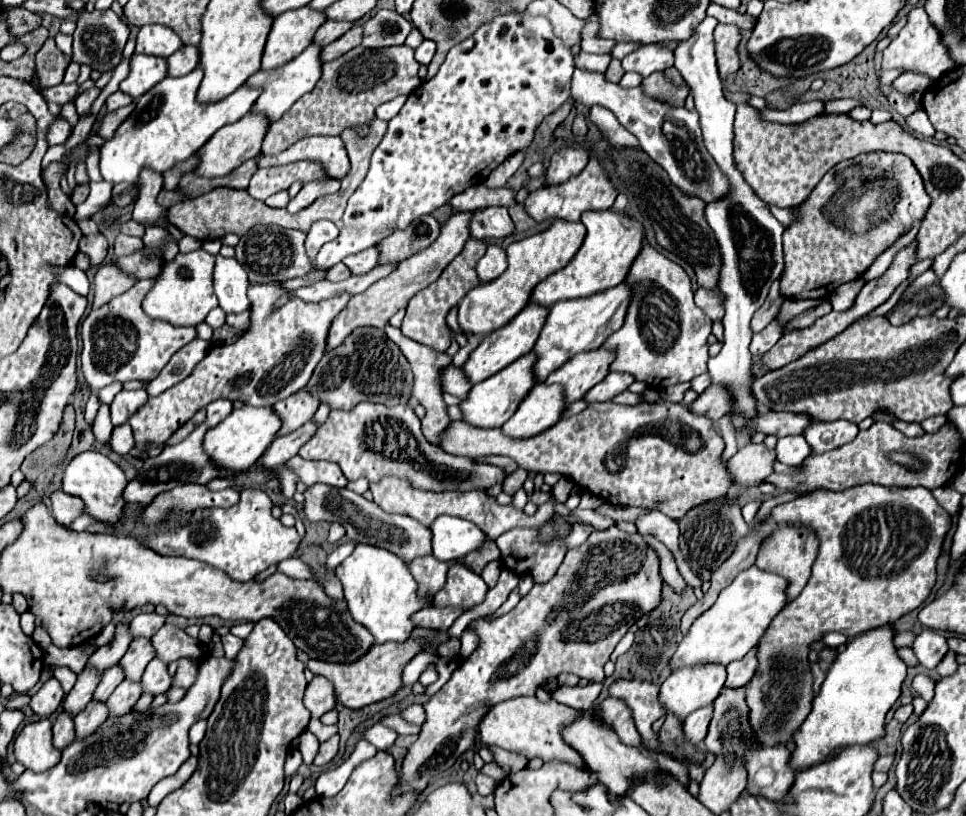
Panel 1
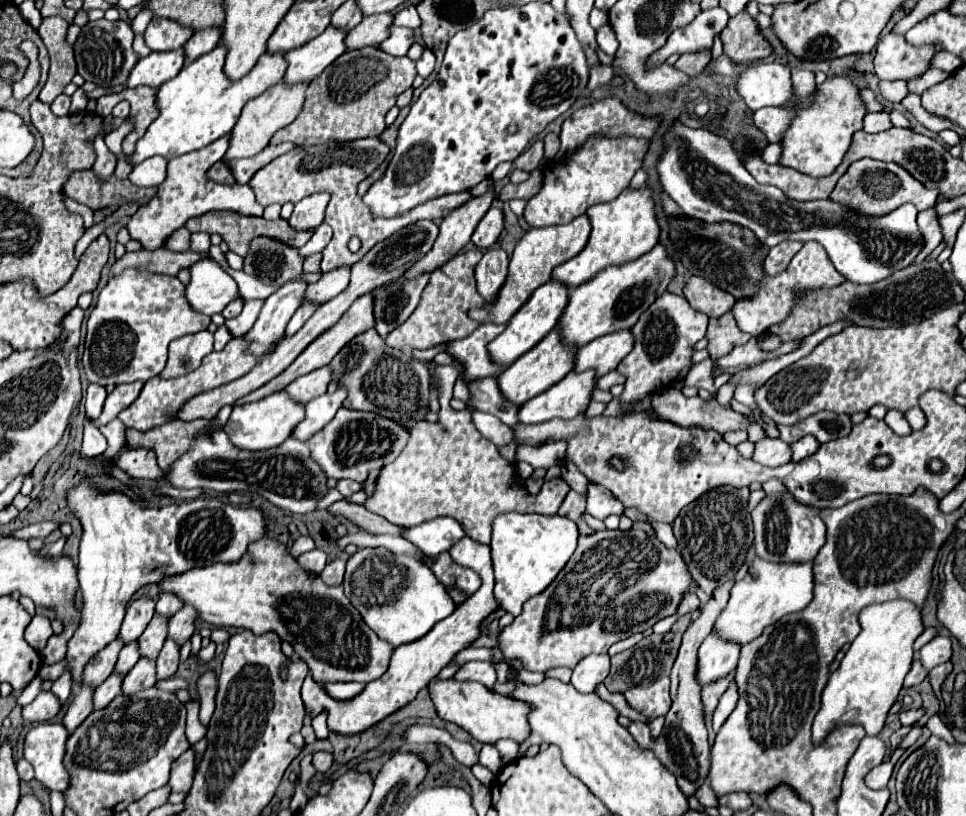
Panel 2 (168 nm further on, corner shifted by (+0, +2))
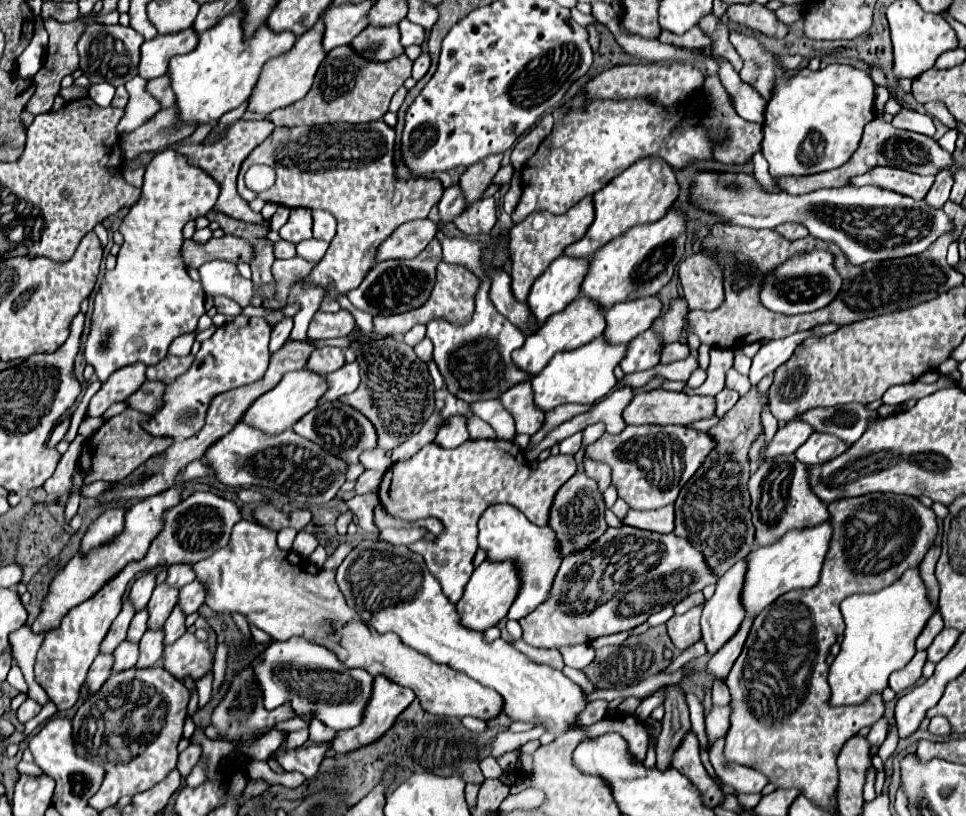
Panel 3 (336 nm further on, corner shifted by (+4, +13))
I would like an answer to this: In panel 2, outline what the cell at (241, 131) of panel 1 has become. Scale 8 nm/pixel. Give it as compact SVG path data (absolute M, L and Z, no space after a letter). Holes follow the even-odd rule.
M283 81L269 87L269 91L265 91L263 95L259 95L257 99L251 99L241 115L239 115L239 121L237 121L237 127L233 127L231 131L231 139L229 139L229 149L225 153L225 159L243 159L243 157L253 157L257 155L261 149L267 147L269 139L273 137L275 131L279 131L281 127L289 125L301 105L303 105L303 97L305 97L305 89L307 89L307 83L299 83L299 85L285 85Z

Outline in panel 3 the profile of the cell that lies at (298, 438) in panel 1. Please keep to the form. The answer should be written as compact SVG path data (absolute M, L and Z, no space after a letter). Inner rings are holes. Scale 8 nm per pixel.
M357 362L345 364L345 366L339 368L337 372L331 372L331 374L327 376L327 382L329 382L329 390L325 392L325 396L323 396L319 402L331 402L331 400L337 400L337 398L343 396L343 394L355 392L357 386L359 386L359 382L361 382L359 364L357 364Z

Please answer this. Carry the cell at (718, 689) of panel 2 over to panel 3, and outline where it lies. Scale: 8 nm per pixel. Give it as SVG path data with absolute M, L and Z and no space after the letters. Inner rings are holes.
M745 616L741 628L735 632L735 636L731 636L729 644L723 644L721 650L717 650L711 660L709 660L709 672L717 678L717 680L725 680L725 676L729 674L733 662L737 660L737 656L741 654L741 648L747 640L747 634L751 630L751 624L753 624L755 616Z

